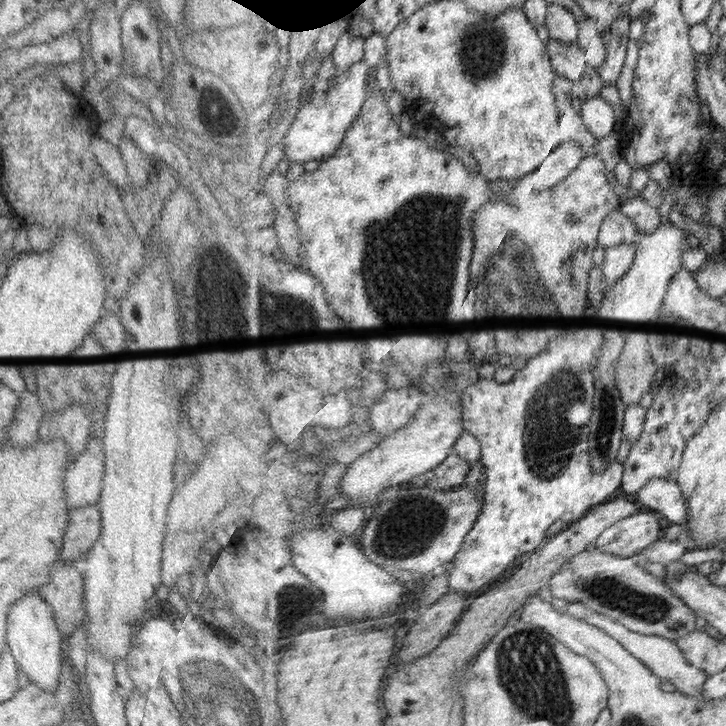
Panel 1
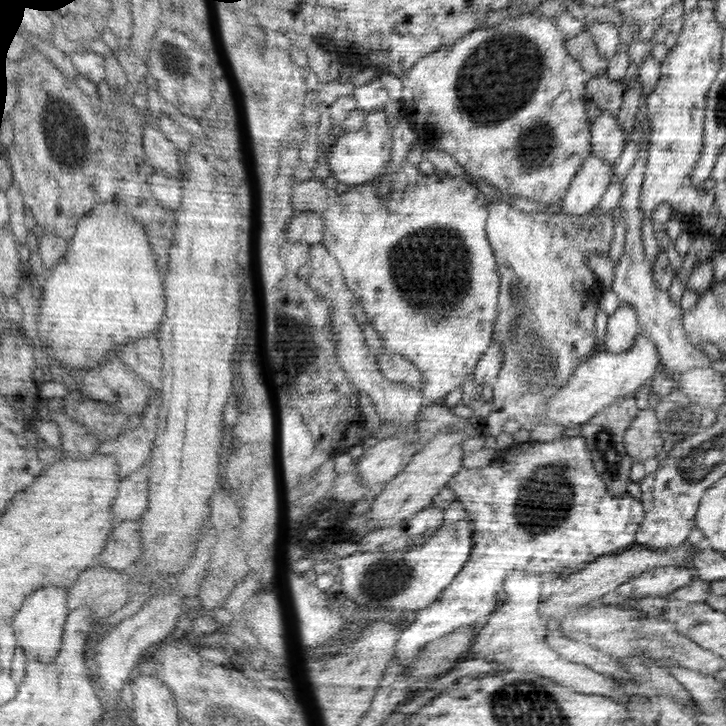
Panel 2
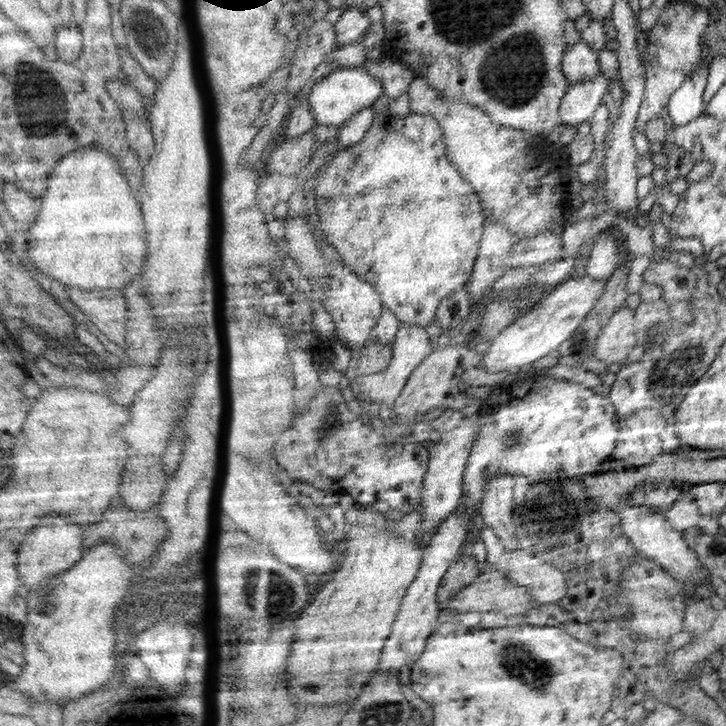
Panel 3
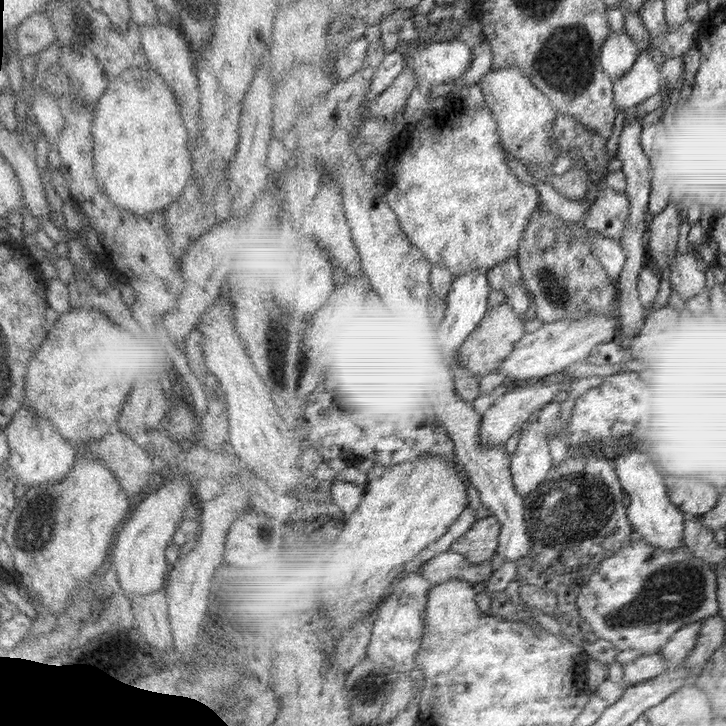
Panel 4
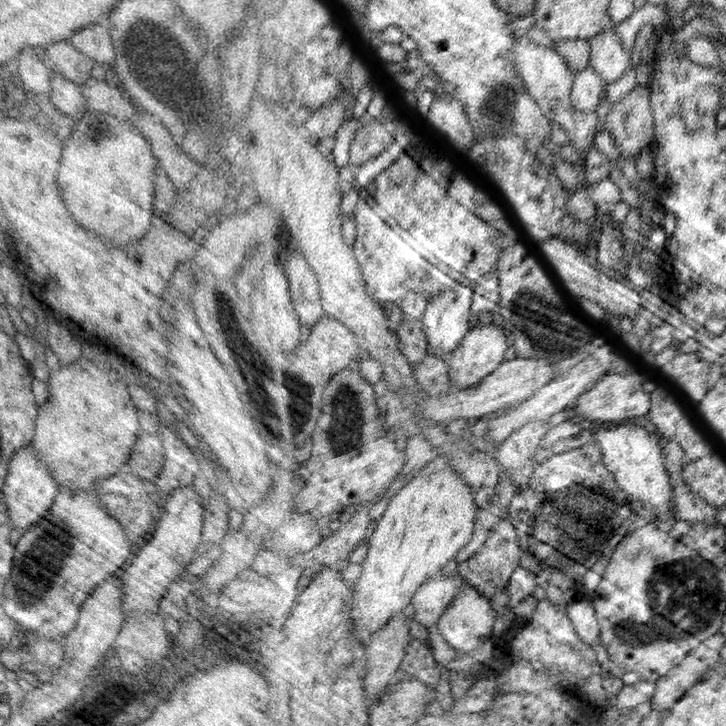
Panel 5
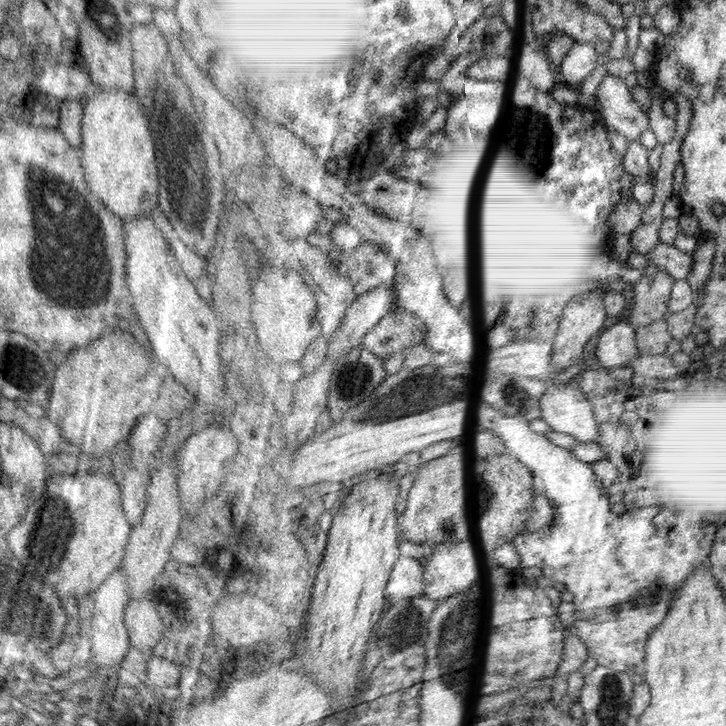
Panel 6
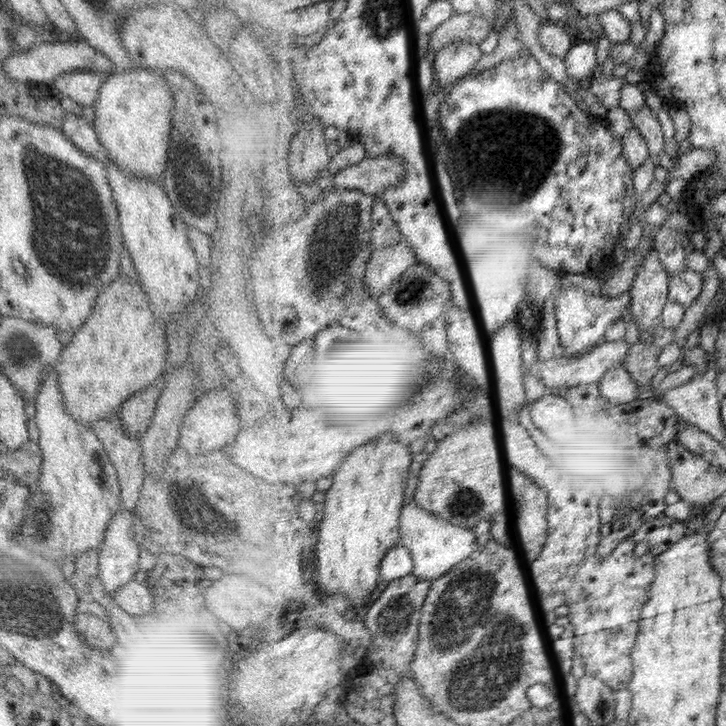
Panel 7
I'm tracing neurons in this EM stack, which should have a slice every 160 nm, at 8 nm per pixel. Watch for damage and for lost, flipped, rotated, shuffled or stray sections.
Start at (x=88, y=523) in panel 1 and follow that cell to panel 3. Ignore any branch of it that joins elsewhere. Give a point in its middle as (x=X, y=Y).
(x=143, y=483)

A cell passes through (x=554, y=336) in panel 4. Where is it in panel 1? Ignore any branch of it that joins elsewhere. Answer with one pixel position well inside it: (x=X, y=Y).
(x=636, y=300)

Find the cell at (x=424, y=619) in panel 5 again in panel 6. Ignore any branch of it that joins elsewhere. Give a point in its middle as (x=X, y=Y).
(x=408, y=577)

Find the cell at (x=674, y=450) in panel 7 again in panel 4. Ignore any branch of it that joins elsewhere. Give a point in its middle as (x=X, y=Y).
(x=695, y=495)

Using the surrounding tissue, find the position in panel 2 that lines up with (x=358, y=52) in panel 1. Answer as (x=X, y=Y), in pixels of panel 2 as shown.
(x=373, y=88)

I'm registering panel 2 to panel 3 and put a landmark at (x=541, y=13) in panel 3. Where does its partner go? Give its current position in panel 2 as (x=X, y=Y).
(x=560, y=79)

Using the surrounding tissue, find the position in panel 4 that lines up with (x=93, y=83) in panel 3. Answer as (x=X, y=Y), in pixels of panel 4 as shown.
(x=135, y=23)

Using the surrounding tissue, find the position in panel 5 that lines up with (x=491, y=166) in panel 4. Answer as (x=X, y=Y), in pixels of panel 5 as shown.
(x=468, y=198)

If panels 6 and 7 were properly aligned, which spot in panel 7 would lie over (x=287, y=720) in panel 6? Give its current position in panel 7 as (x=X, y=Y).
(x=282, y=697)

